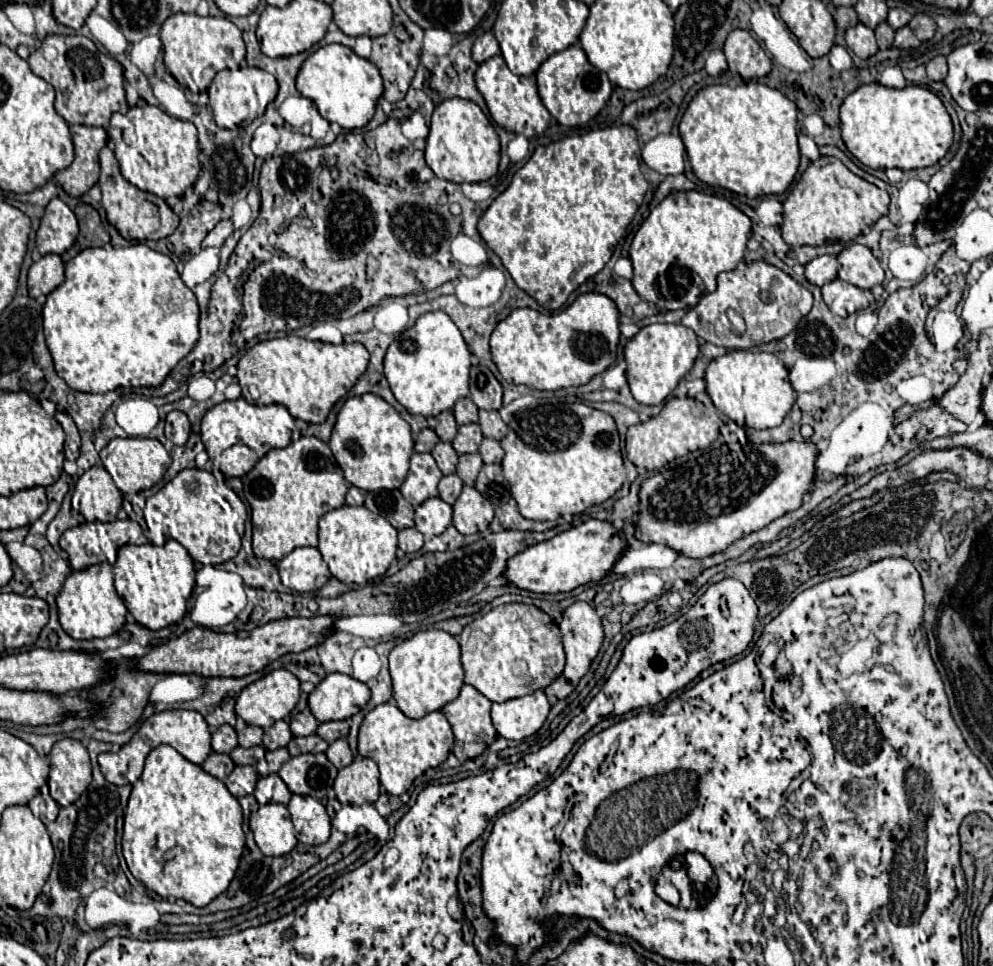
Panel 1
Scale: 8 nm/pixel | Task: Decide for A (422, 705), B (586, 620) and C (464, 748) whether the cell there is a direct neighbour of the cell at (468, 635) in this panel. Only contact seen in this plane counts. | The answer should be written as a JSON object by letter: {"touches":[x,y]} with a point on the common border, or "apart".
{"A":{"touches":[460,659]},"B":{"touches":[564,657]},"C":{"touches":[479,691]}}

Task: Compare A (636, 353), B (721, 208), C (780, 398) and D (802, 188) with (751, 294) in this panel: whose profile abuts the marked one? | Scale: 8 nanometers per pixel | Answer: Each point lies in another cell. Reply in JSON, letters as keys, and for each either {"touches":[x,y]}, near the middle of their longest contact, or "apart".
{"A":{"touches":[689,328]},"B":{"touches":[716,284]},"C":{"touches":[742,349]},"D":"apart"}

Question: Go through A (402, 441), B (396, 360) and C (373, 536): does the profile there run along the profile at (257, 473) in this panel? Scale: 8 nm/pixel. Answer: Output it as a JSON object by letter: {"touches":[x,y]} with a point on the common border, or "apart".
{"A":{"touches":[338,464]},"B":"apart","C":{"touches":[321,517]}}

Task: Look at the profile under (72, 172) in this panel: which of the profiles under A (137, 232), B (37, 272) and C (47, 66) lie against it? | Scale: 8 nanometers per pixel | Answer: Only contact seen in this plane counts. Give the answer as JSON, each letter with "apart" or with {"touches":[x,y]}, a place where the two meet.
{"A":{"touches":[99,162]},"B":"apart","C":{"touches":[86,124]}}

